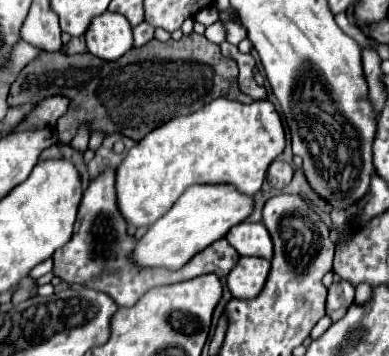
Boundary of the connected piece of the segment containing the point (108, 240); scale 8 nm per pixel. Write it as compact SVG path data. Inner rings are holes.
M109 169L89 183L79 207L79 213L77 213L73 237L67 245L63 245L53 255L53 261L55 261L53 271L63 281L81 283L85 287L105 291L111 299L115 299L117 305L131 307L139 301L139 297L143 297L143 293L147 293L149 289L157 285L171 285L171 283L187 281L205 273L215 273L217 277L225 277L239 259L237 251L227 243L227 239L219 239L211 247L207 247L207 251L201 251L199 255L195 255L179 271L165 271L165 269L141 271L127 261L127 255L133 251L133 245L135 245L135 239L127 233L127 223L117 209L115 171Z

